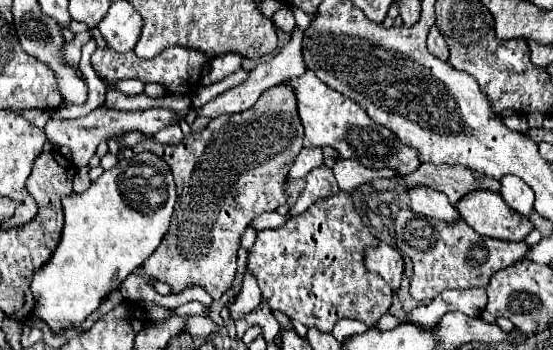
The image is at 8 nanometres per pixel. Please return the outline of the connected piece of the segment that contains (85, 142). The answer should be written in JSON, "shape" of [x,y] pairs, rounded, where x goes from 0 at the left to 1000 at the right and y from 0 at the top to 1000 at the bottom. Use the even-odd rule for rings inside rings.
{"shape":[[[174,306],[166,323],[159,323],[156,334],[141,334],[141,340],[90,340],[83,357],[83,391],[94,409],[105,414],[119,414],[130,426],[134,443],[134,466],[141,477],[159,471],[163,449],[174,437],[174,420],[192,403],[195,391],[210,386],[210,380],[224,380],[224,374],[257,374],[264,386],[278,386],[286,380],[293,363],[300,363],[304,351],[318,351],[318,323],[304,317],[304,311],[264,311],[264,317],[213,317],[213,311],[199,311],[199,306]]]}

